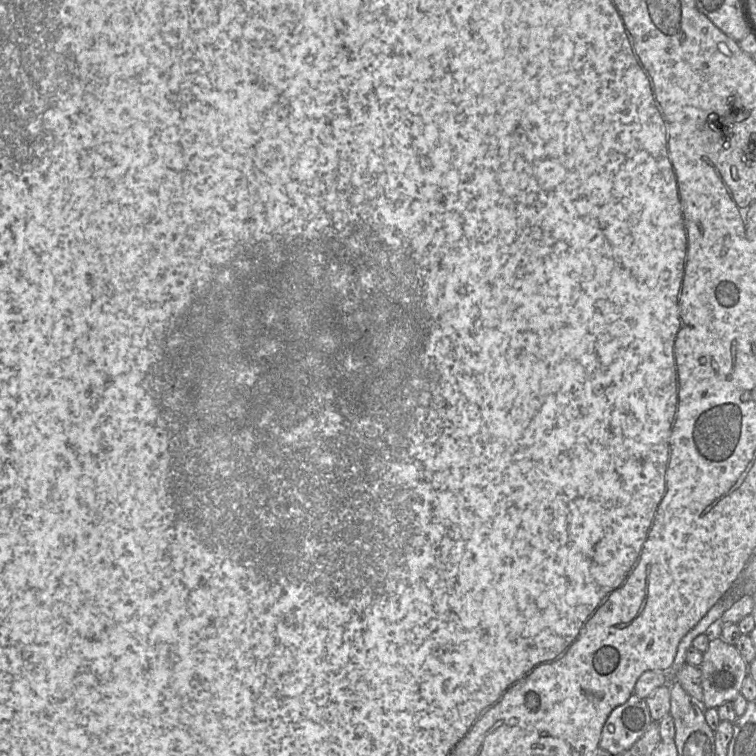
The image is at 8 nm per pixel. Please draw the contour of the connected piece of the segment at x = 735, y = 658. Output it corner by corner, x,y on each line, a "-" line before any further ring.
712,638
703,653
701,685
706,708
718,708
741,695
741,688
748,676
748,663
736,647
720,638

